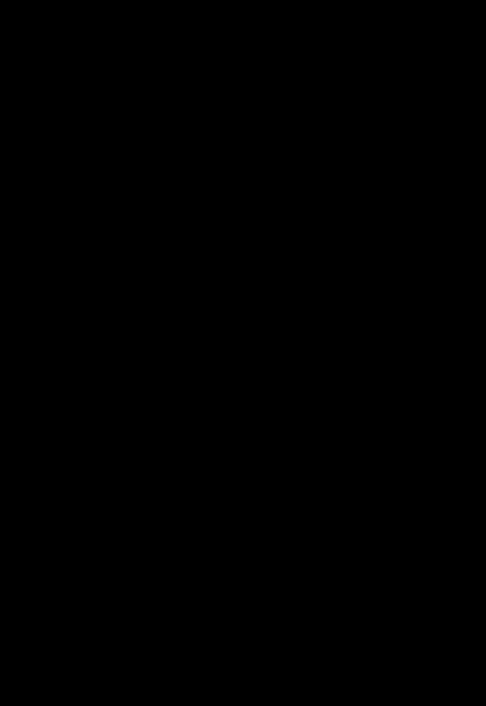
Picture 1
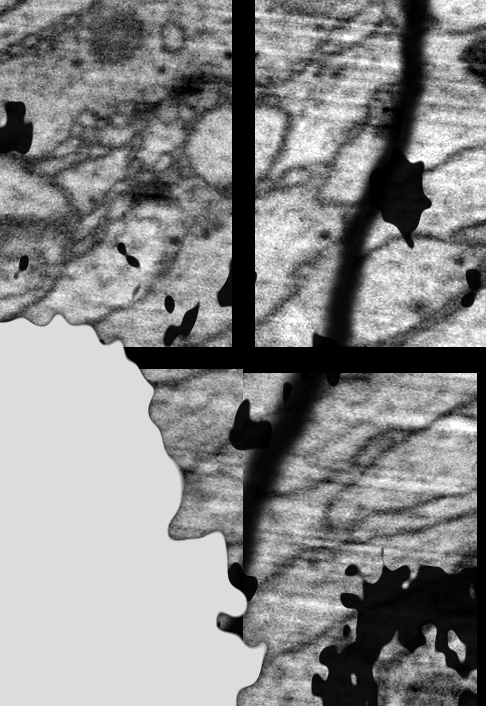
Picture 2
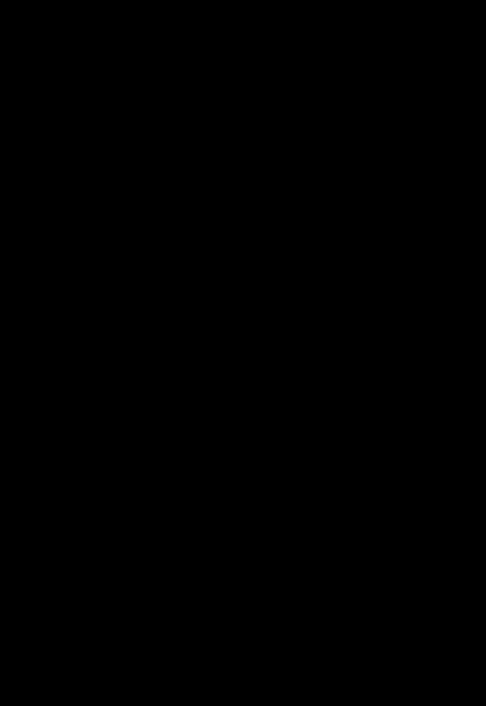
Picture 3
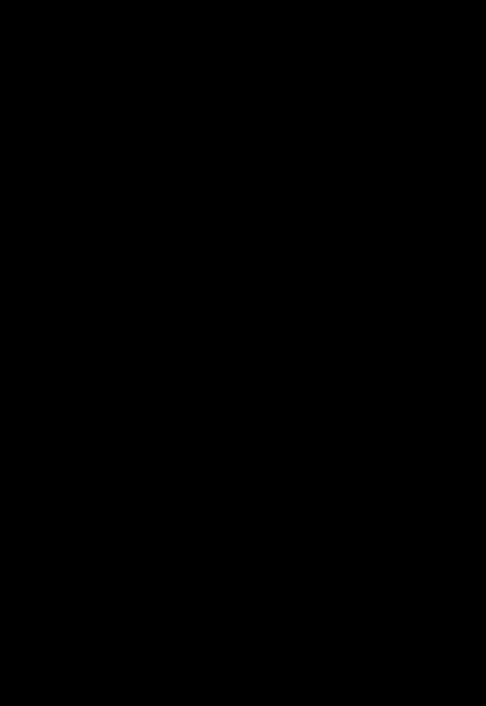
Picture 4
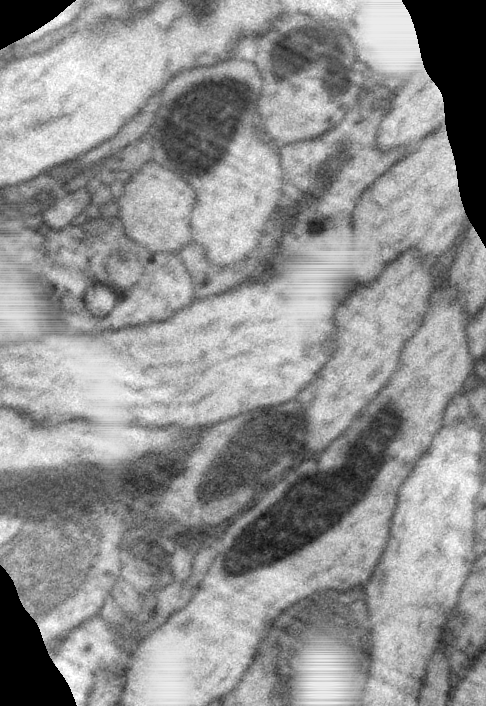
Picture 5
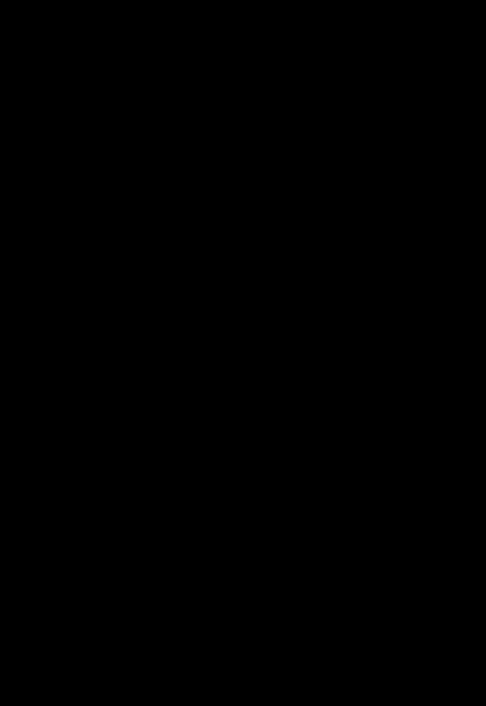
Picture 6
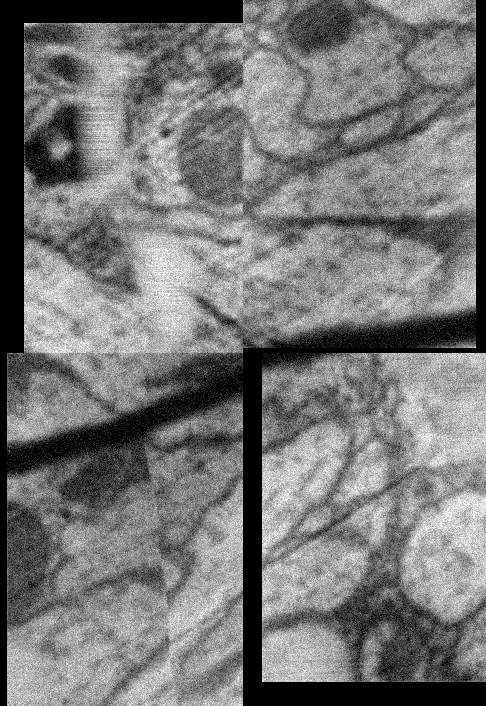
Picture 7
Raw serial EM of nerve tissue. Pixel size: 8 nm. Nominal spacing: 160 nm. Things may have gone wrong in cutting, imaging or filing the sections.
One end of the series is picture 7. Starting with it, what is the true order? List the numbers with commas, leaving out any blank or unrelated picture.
7, 5, 2

